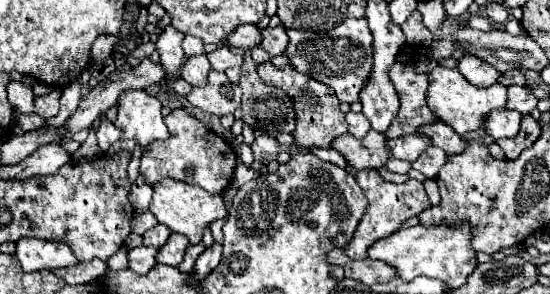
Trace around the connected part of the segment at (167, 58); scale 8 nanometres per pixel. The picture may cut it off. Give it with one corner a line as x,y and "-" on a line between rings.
172,25
164,27
156,39
156,49
160,51
160,63
164,65
170,79
174,79
180,73
180,67
184,63
182,41
184,41
184,33
174,29

